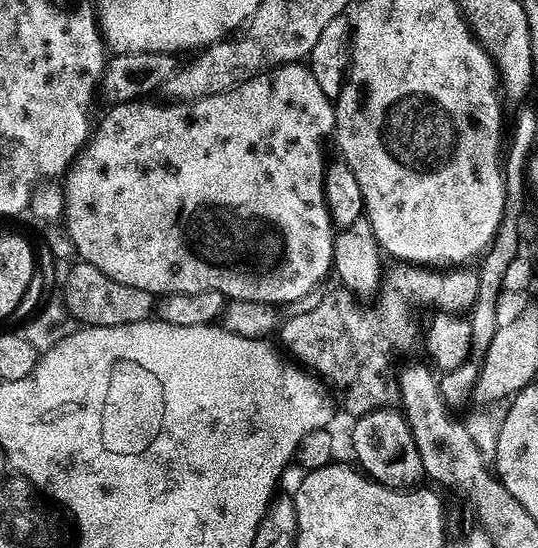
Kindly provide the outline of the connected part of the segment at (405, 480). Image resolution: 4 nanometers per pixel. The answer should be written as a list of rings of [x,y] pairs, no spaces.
[[[377,410],[359,418],[347,411],[334,412],[327,426],[331,435],[331,451],[333,459],[341,463],[352,460],[354,453],[358,461],[356,464],[370,480],[387,489],[407,491],[422,482],[424,469],[416,450],[412,448],[410,429],[404,416],[393,411]]]

